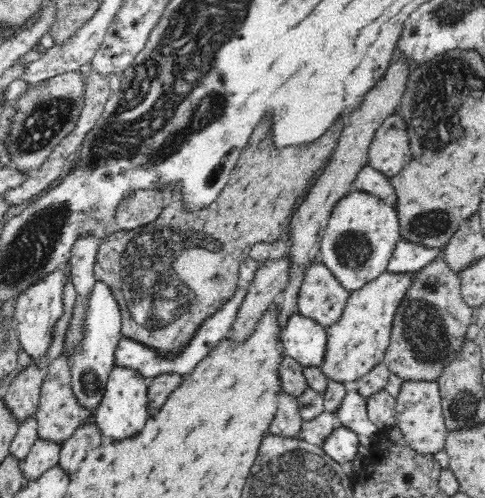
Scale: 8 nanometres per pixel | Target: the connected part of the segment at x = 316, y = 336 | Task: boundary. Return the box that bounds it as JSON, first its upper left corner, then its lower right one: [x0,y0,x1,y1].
[281,311,326,367]

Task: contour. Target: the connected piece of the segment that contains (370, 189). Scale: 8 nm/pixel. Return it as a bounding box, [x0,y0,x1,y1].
[353,164,398,206]

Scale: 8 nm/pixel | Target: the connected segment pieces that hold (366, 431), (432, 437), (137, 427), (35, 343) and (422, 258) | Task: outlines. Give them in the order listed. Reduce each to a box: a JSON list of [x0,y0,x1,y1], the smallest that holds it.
[[336,391,381,447],[395,381,449,455],[93,365,151,440],[13,267,71,362],[386,238,442,273]]

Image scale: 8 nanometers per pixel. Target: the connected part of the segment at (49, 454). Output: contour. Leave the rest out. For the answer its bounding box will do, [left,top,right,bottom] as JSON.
[22,438,60,480]

